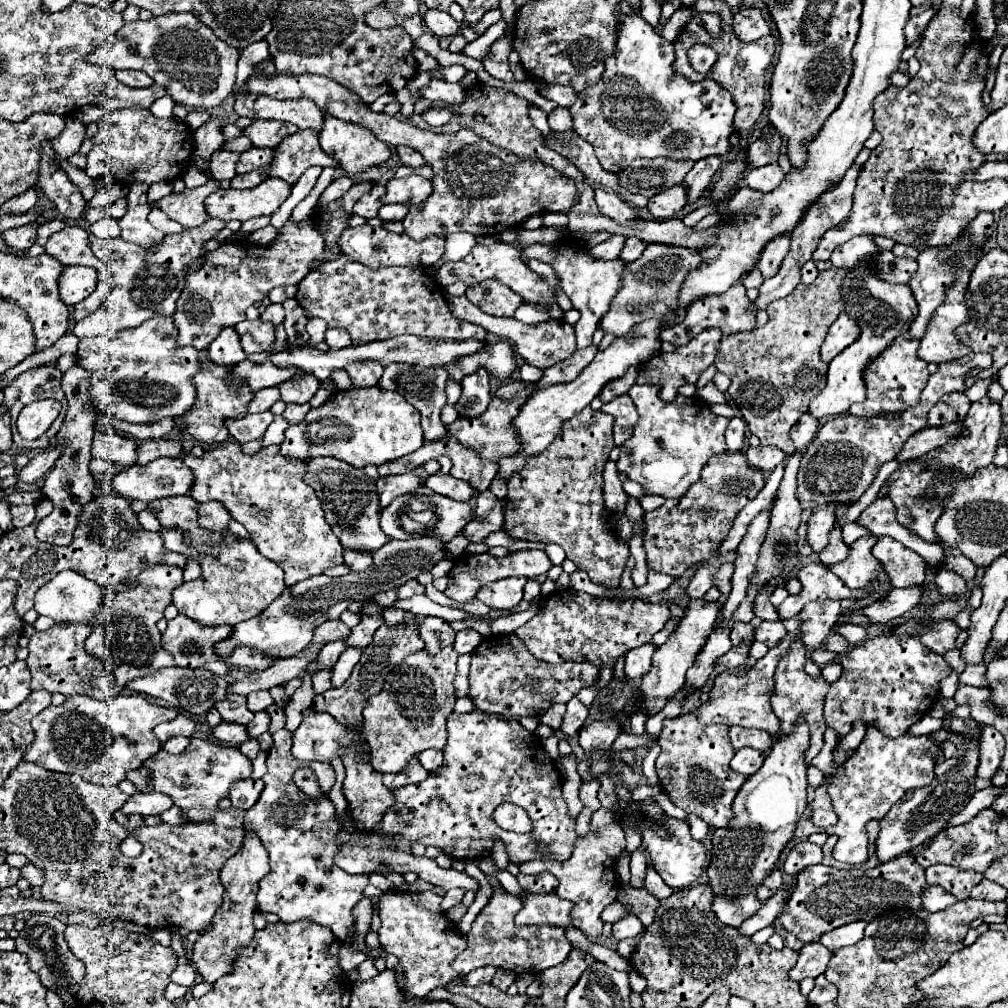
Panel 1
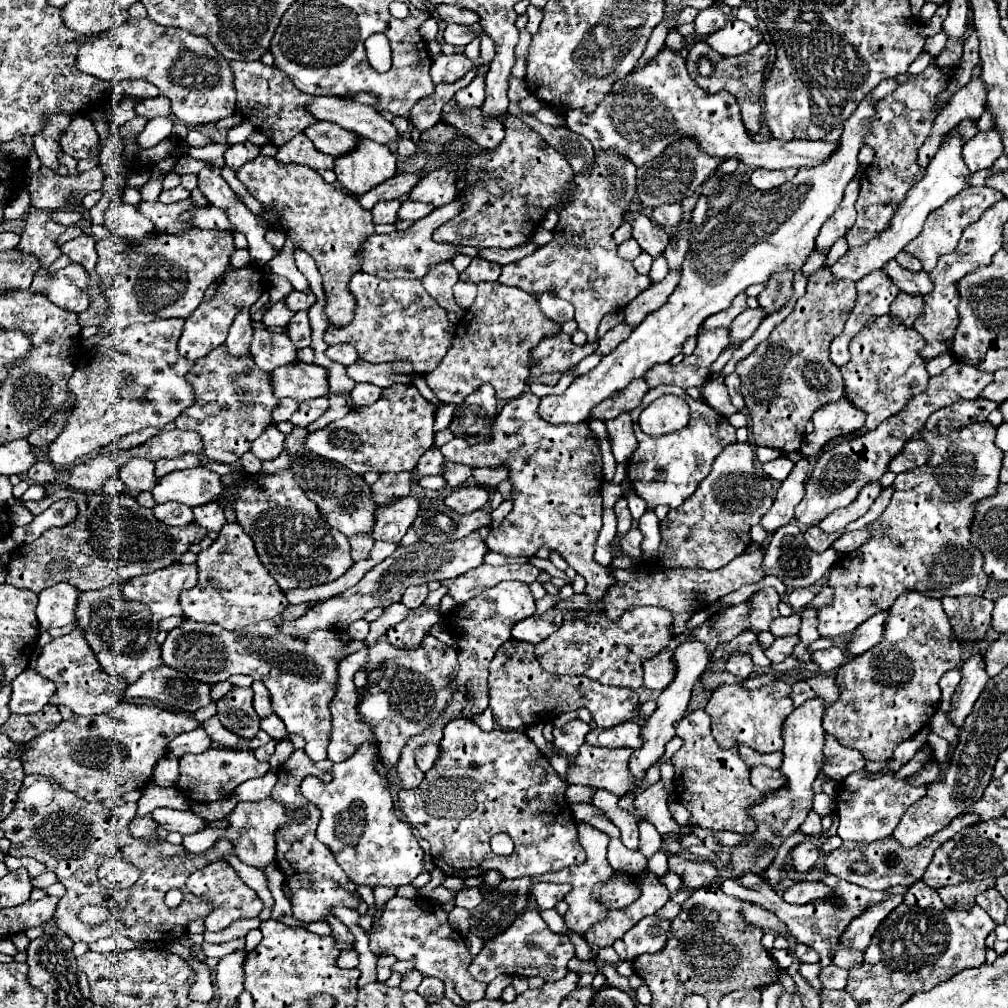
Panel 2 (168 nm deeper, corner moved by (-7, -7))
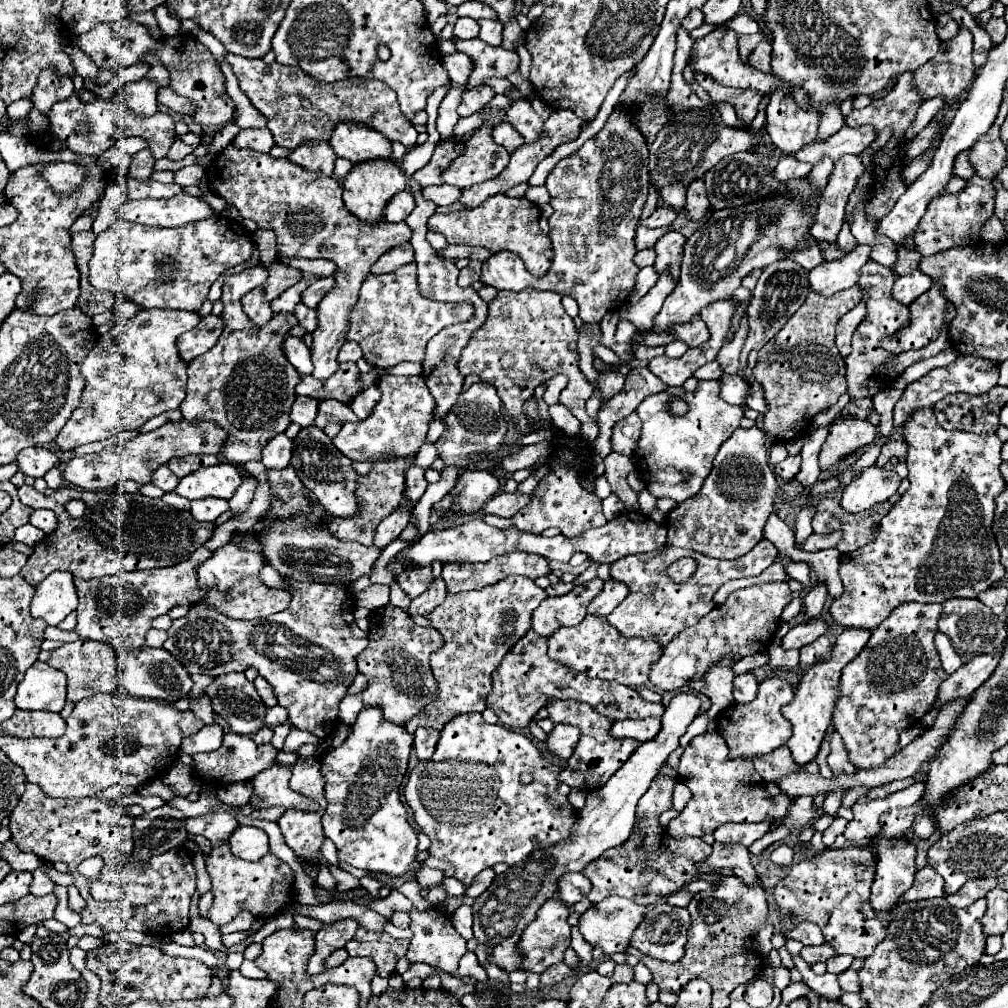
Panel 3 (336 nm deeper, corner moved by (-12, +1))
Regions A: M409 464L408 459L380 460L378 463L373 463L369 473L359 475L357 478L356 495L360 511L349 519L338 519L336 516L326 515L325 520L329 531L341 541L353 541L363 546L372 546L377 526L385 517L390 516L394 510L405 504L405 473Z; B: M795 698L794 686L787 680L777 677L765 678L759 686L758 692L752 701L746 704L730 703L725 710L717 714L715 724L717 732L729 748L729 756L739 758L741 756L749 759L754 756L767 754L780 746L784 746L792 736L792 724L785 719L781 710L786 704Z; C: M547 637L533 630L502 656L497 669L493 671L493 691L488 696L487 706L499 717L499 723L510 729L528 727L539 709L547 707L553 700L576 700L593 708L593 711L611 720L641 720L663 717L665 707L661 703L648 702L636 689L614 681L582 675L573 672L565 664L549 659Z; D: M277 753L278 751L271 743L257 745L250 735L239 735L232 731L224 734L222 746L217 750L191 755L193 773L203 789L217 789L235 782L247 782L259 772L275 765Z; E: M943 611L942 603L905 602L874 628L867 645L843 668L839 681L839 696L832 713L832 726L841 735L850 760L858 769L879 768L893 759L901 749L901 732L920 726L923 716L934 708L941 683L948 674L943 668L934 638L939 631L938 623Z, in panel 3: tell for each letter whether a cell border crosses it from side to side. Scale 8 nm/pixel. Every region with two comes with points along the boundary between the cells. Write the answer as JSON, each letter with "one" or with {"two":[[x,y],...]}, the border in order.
{"A":"one","B":"one","C":"one","D":"one","E":"one"}

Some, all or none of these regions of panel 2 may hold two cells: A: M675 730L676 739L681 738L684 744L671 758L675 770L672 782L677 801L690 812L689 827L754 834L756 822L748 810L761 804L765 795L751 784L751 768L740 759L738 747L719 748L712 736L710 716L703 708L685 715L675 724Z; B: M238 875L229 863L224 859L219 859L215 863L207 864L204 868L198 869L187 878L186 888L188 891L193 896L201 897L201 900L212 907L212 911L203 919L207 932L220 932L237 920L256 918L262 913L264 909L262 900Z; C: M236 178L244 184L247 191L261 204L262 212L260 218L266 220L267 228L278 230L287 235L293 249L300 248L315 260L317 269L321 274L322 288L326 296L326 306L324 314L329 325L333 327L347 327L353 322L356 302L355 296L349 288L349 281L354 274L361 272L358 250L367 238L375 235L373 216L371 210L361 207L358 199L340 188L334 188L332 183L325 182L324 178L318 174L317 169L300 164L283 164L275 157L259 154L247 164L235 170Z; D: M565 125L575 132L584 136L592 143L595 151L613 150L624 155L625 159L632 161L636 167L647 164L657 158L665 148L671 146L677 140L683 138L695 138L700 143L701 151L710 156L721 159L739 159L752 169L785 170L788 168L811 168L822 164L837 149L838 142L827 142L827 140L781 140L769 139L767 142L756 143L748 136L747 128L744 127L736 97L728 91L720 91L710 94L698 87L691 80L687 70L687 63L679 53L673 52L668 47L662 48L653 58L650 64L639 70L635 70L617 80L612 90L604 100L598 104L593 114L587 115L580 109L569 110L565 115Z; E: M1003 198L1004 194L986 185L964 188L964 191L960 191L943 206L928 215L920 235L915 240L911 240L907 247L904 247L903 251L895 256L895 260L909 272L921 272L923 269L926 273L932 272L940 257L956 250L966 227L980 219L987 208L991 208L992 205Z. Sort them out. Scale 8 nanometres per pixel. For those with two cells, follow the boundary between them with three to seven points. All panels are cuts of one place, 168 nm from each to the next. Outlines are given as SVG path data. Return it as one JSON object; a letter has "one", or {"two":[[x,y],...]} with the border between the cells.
{"A":"one","B":"one","C":"one","D":"one","E":{"two":[[903,251],[911,253],[919,261],[922,269]]}}

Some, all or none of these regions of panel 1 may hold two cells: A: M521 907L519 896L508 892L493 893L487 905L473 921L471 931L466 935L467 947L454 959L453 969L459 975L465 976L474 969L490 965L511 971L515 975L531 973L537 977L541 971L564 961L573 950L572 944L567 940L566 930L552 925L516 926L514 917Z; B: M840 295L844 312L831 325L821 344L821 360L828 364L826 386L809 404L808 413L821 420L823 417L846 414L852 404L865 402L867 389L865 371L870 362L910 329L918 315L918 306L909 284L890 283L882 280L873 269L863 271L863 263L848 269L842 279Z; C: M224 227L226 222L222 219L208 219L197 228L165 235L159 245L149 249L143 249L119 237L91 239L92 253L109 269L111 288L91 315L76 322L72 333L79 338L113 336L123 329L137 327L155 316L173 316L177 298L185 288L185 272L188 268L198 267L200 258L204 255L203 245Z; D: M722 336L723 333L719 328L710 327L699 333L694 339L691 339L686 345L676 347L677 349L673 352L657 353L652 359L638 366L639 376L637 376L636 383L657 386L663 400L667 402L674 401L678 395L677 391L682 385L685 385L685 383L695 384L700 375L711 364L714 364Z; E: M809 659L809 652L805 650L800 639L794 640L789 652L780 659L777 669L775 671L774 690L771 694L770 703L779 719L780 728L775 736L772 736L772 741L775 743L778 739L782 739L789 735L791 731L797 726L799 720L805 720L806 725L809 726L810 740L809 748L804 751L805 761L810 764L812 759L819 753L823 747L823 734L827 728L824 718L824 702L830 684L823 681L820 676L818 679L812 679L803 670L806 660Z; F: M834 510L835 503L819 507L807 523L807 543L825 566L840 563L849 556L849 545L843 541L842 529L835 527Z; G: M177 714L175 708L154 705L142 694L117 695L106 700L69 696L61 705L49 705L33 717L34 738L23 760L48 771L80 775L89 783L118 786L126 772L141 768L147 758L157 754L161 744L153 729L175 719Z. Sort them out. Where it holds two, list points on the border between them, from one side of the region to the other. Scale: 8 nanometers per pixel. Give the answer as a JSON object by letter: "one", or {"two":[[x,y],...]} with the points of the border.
{"A":"one","B":{"two":[[844,311],[856,324],[859,333],[857,338],[828,364]]},"C":"one","D":"one","E":"one","F":{"two":[[834,526],[828,532],[828,542],[819,553]]},"G":"one"}

